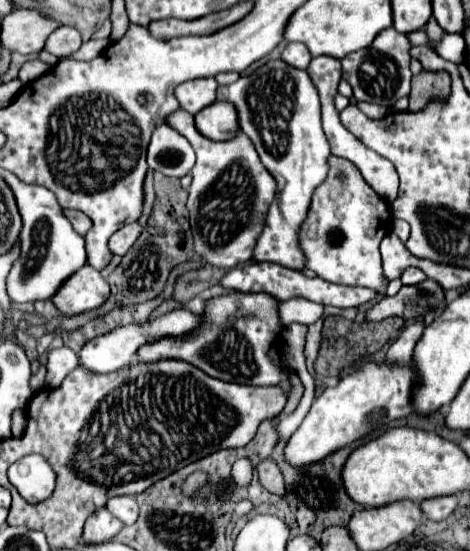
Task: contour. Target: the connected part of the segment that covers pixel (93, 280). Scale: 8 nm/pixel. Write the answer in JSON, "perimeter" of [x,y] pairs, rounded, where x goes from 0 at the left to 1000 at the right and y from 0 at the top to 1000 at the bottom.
{"perimeter":[[[189,477],[155,495],[126,528],[113,535],[113,550],[134,572],[160,572],[185,561],[211,557],[232,539],[232,514]]]}

